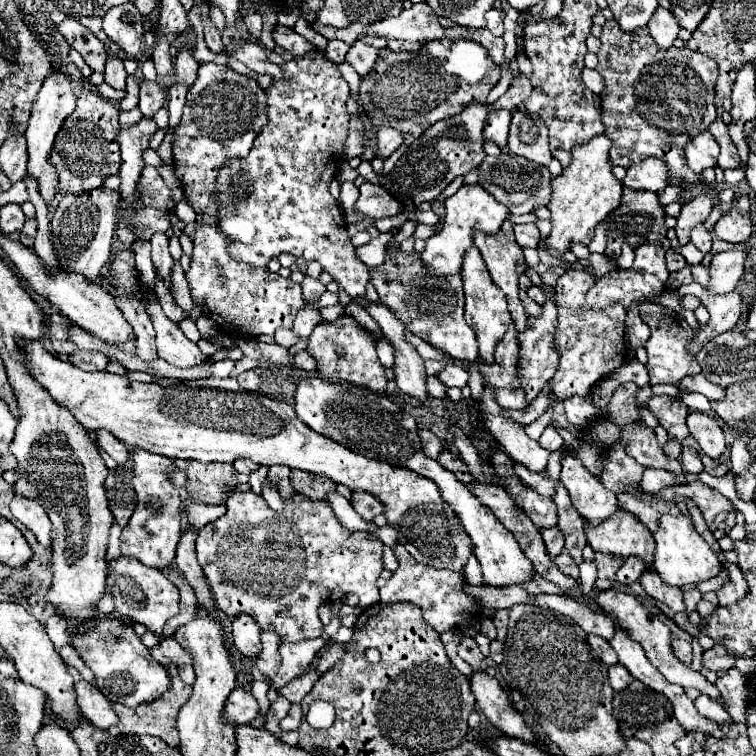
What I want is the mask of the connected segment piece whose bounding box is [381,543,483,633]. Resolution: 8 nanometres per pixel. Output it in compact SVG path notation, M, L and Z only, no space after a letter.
M397 543L393 547L393 551L399 561L399 567L391 575L387 585L381 587L381 603L409 601L409 603L417 605L423 611L423 619L437 633L453 631L461 625L473 625L475 621L481 619L481 611L483 611L481 599L465 591L469 587L469 583L465 579L465 569L449 571L449 569L435 569L435 567L423 565L423 563L415 561L413 555L409 555L409 551L401 543Z

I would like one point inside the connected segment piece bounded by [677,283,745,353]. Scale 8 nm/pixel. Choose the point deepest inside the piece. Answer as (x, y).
(725, 310)

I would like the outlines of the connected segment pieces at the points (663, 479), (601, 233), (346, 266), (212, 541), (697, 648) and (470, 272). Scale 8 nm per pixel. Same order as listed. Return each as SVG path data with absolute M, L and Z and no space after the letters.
M645 469L643 471L643 479L641 479L641 489L645 493L655 493L663 487L675 485L675 475L665 471L665 469Z
M611 214L608 215L607 218L596 227L595 235L591 243L588 245L591 253L605 254L607 246L608 220L610 217Z
M319 51L287 61L283 71L285 79L275 79L273 87L265 91L269 123L257 135L251 153L245 159L227 161L219 173L217 199L223 205L219 211L219 229L233 241L229 251L237 261L267 267L267 263L281 253L305 257L305 261L317 261L351 299L365 299L365 285L371 275L369 267L357 257L347 235L343 211L329 193L329 183L337 173L339 161L343 161L343 147L349 133L349 113L345 107L349 83L343 79L337 65L327 61Z
M233 491L227 499L227 513L199 531L195 549L215 605L229 617L249 613L263 631L275 631L283 641L297 643L301 639L321 637L323 623L317 617L317 609L325 601L337 601L347 593L355 593L363 609L379 601L375 581L383 571L383 543L367 537L367 533L351 533L339 523L331 507L311 503L303 495L295 495L293 503L285 501L285 511L277 513L253 491Z
M693 638L691 642L692 650L693 650L693 660L690 664L690 667L694 671L701 671L703 668L702 666L702 654L704 652L704 649L700 646L699 642L697 641L697 638Z
M471 245L463 257L461 279L463 279L463 291L465 291L465 321L467 321L467 325L471 325L471 329L477 335L479 359L483 359L485 363L491 363L495 345L505 335L505 331L511 323L511 315L509 315L503 291L499 291L499 287L495 287L489 271L483 263L483 257L479 255L479 249L475 245Z

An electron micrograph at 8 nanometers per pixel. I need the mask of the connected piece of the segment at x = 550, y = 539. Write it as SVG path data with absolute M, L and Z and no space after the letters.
M555 525L555 527L543 529L543 531L541 531L541 535L543 535L543 541L545 541L545 545L547 545L547 551L549 551L549 555L557 557L557 555L563 551L563 543L565 543L565 539L563 539L563 533L559 531L559 527Z

